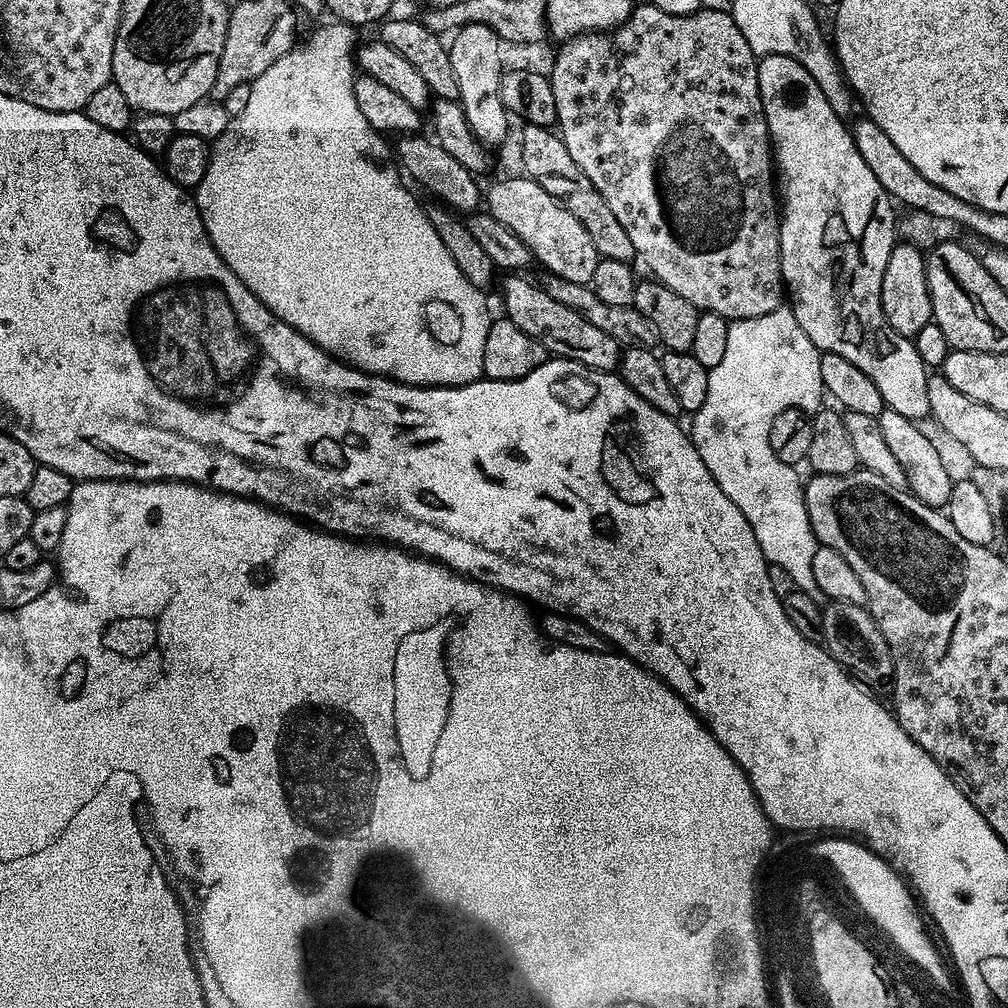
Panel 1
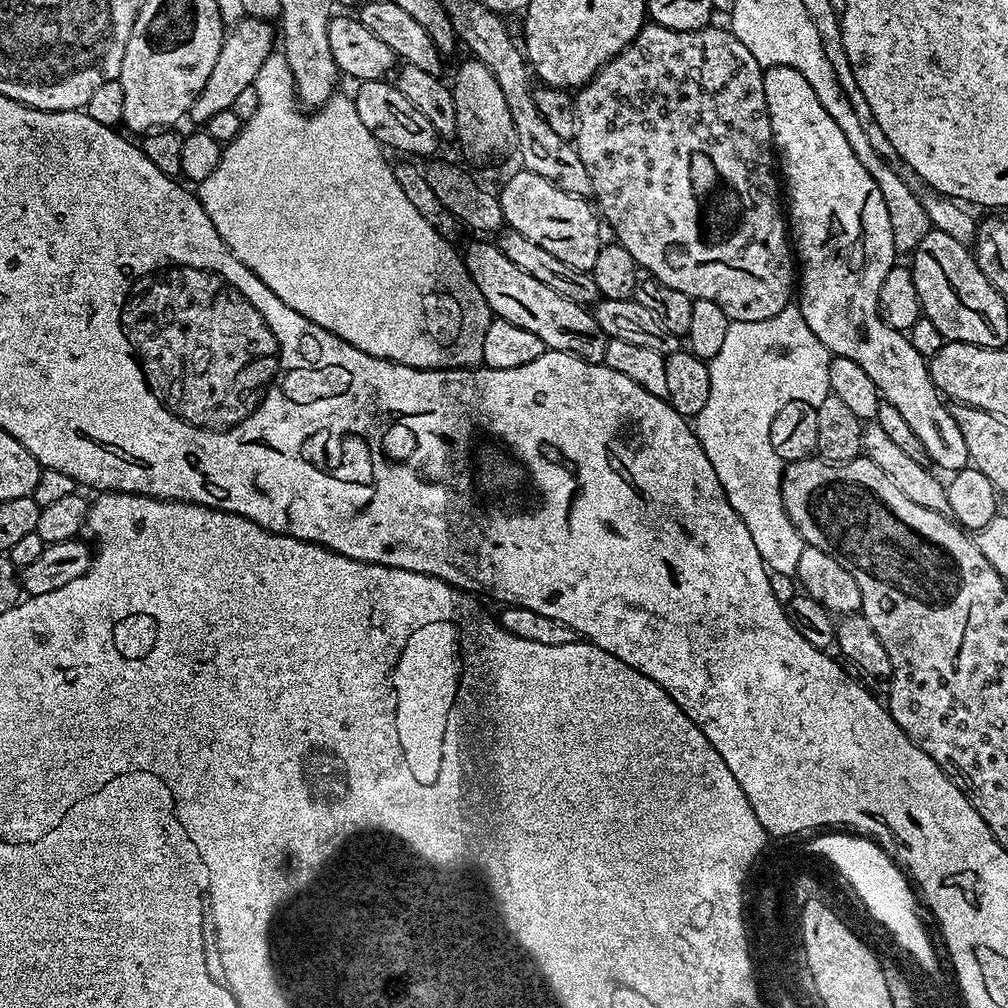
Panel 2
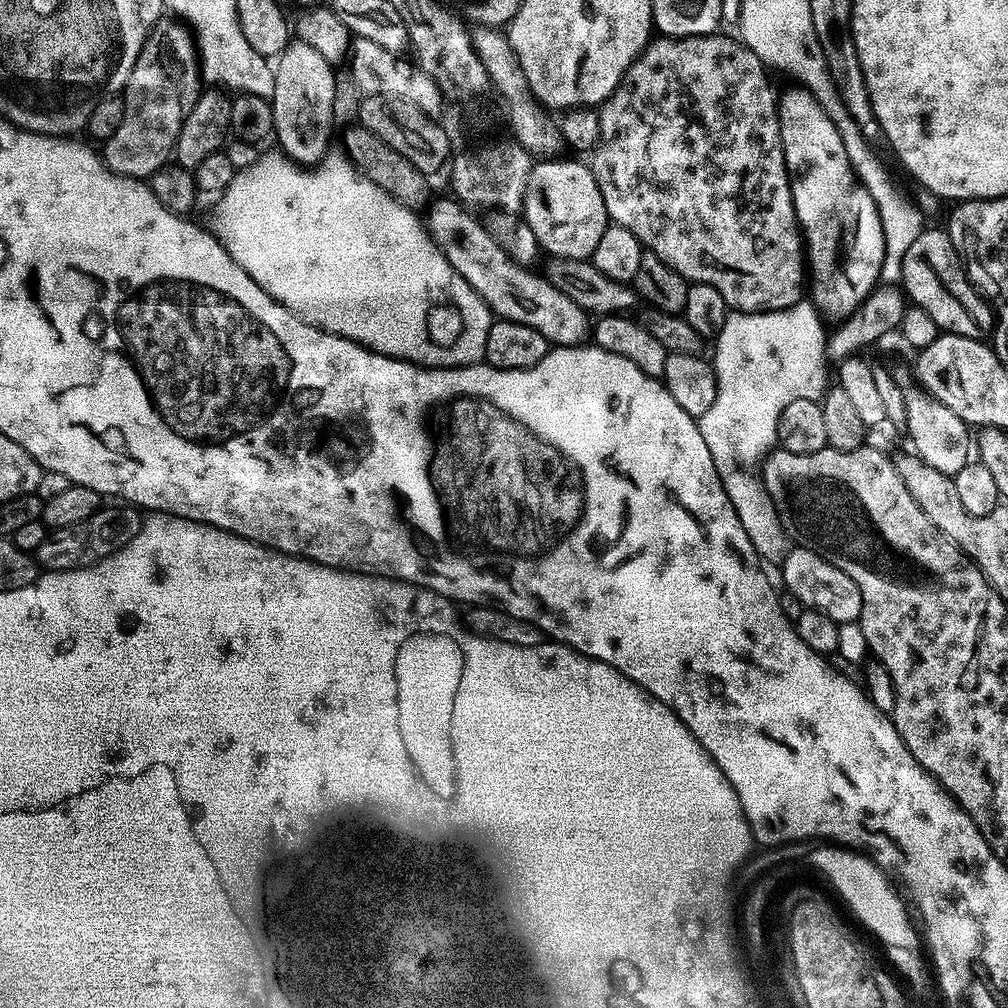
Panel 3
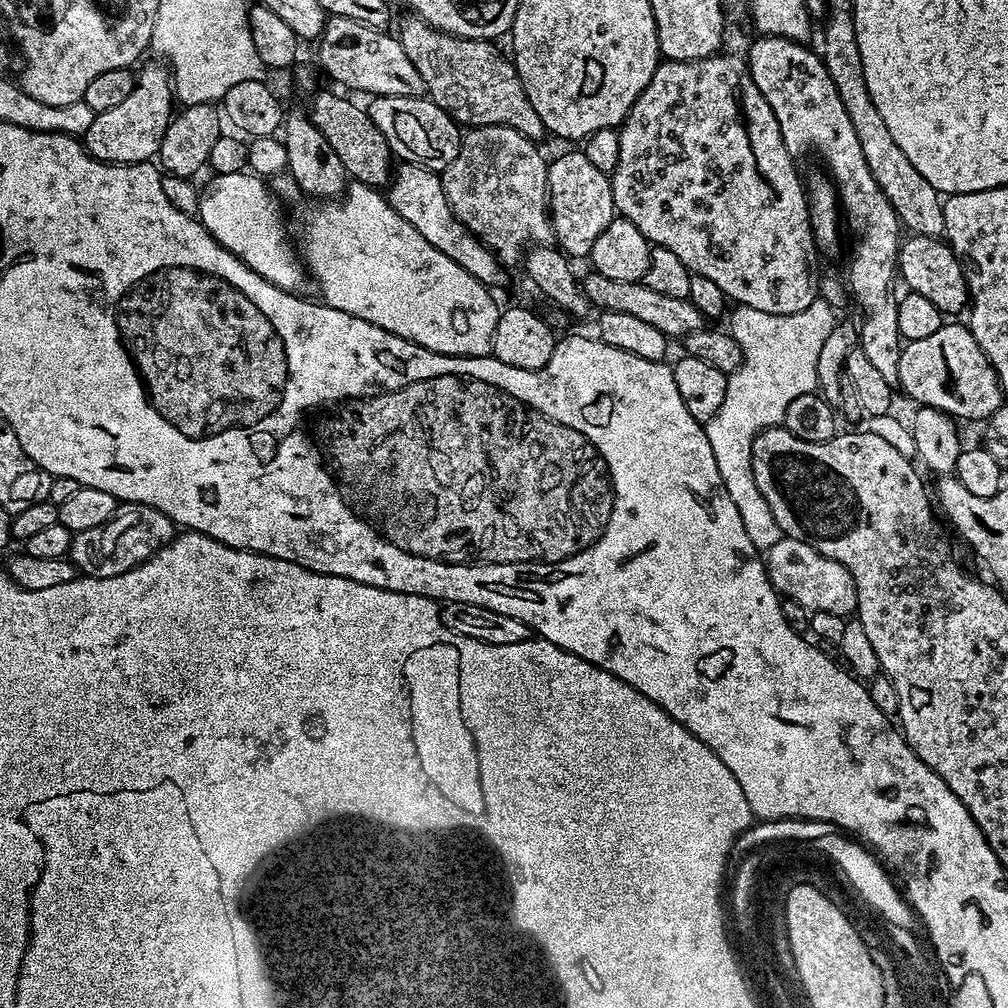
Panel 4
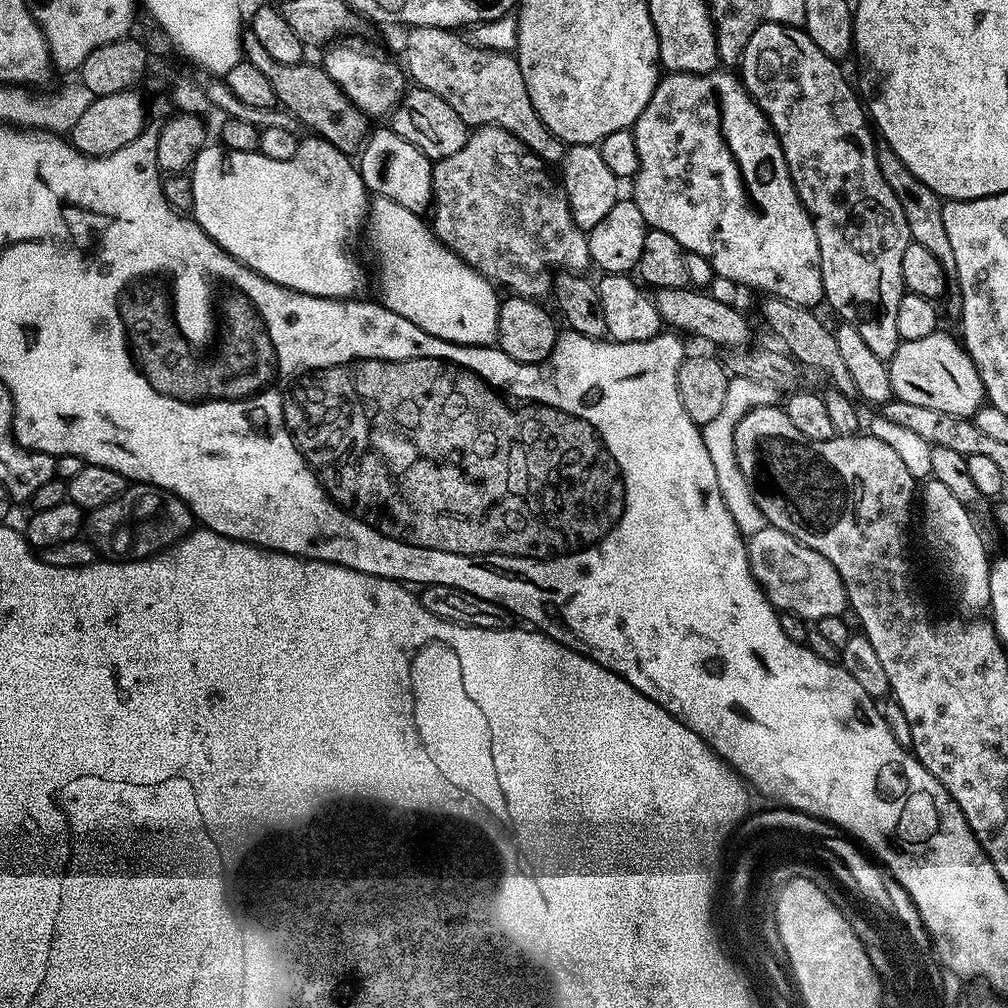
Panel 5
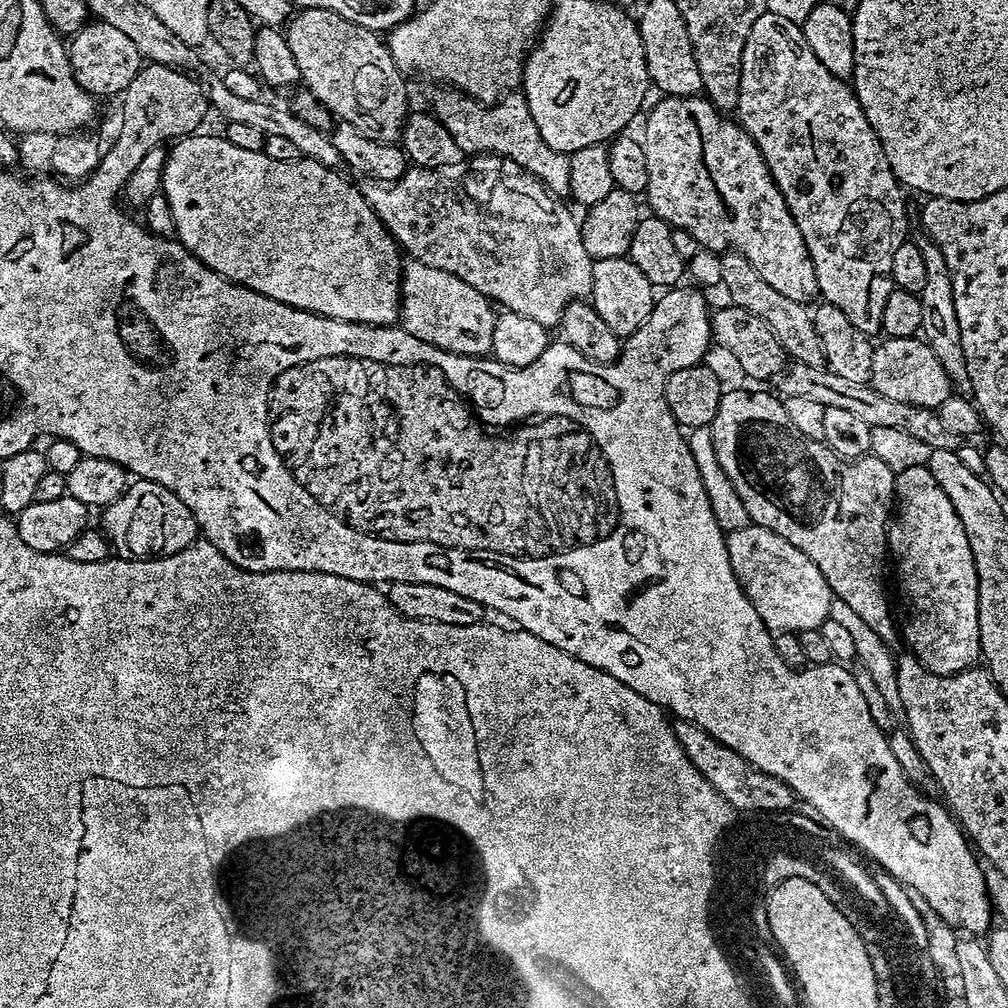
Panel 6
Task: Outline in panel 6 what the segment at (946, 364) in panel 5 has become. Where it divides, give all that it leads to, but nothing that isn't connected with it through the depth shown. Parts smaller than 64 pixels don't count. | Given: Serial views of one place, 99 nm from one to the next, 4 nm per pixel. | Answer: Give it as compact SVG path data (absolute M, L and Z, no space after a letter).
M920 338L889 339L887 343L878 356L878 391L895 402L918 407L936 410L944 405L953 395L954 385L928 343Z

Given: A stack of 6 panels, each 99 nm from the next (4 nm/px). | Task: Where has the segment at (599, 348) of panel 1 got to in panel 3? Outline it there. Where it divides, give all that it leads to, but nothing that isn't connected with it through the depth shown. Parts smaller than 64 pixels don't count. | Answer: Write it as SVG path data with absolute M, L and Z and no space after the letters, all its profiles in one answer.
M452 202L438 212L438 225L454 258L468 271L470 278L474 278L482 294L486 294L488 307L493 313L510 314L510 318L522 318L522 322L538 326L552 346L590 348L597 343L598 316L565 291L558 290L541 271L535 272L533 265L521 263L512 247L486 230L486 226L482 226L482 222L478 222L478 218L459 202Z

